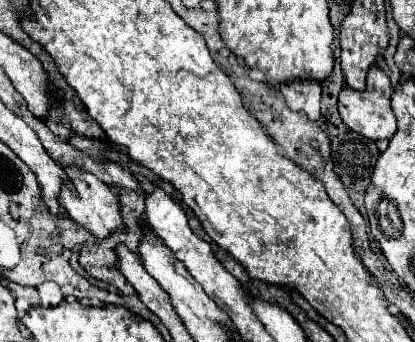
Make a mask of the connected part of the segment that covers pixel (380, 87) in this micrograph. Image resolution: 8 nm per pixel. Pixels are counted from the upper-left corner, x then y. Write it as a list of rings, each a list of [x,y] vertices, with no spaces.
[[[371,66],[367,72],[367,90],[357,92],[357,90],[345,86],[339,94],[339,114],[345,122],[345,126],[369,140],[381,140],[381,138],[389,140],[397,130],[395,114],[389,106],[391,94],[393,94],[393,86],[389,82],[389,76],[383,70],[379,70],[377,66]]]

